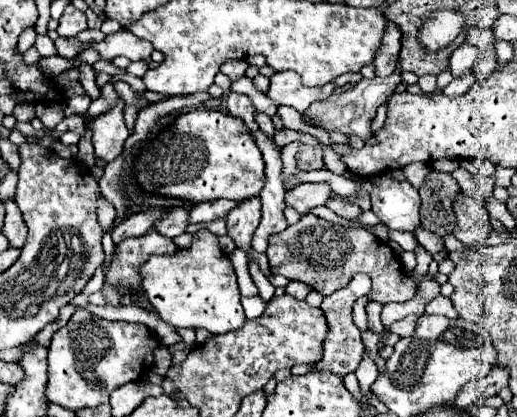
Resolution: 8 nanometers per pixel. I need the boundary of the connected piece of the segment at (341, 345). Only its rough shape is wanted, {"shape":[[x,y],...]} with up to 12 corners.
{"shape":[[368,275],[324,297],[330,333],[316,371],[358,369],[364,345],[352,305],[372,287]]}

